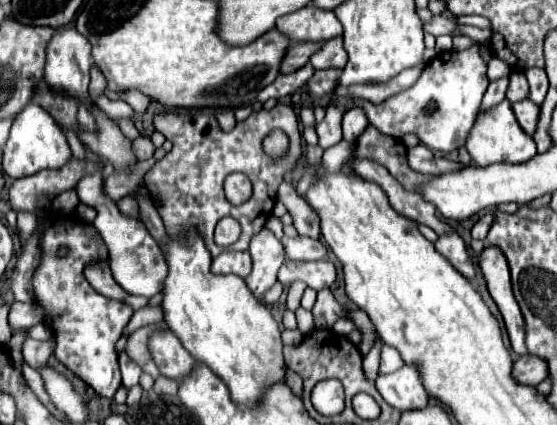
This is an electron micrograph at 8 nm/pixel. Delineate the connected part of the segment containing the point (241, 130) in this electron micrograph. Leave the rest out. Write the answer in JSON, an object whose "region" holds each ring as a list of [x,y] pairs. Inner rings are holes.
{"region":[[[277,104],[273,110],[253,112],[247,118],[247,132],[245,122],[237,122],[231,132],[223,132],[212,114],[177,114],[171,108],[165,108],[153,116],[153,126],[173,142],[173,150],[163,160],[155,162],[143,180],[167,232],[173,236],[185,228],[197,228],[211,256],[219,256],[223,250],[247,250],[253,234],[257,234],[271,216],[283,176],[291,172],[301,158],[303,150],[295,110],[287,104]],[[273,130],[283,130],[289,136],[289,148],[281,158],[273,158],[263,150],[263,138]],[[233,172],[245,174],[253,184],[253,196],[241,206],[231,206],[223,194],[223,180]],[[223,216],[233,216],[241,224],[241,236],[231,248],[213,242],[213,228]]]}

